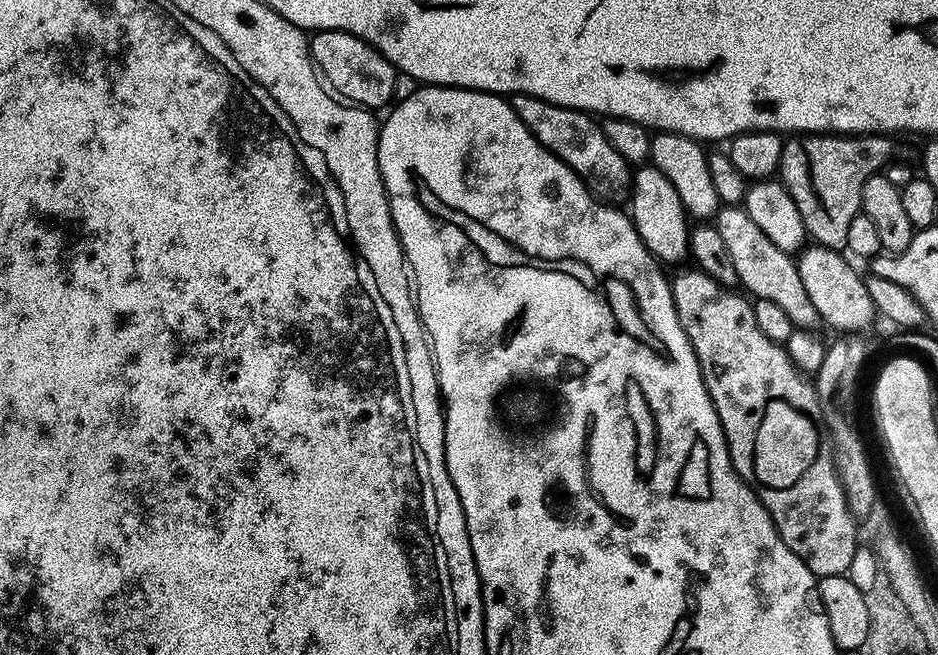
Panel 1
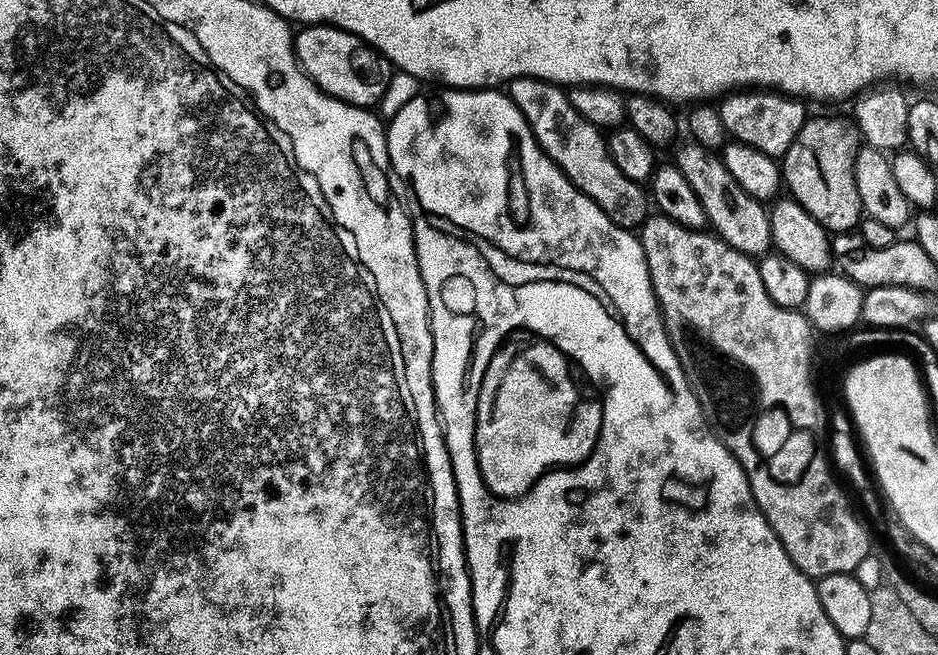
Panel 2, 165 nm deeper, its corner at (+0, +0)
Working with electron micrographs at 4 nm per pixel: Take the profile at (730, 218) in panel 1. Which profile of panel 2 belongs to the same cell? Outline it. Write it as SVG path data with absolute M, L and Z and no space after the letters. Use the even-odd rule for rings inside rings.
M687 142L676 152L674 165L682 172L686 181L693 187L707 216L707 223L734 250L753 258L759 258L772 248L769 209L761 201L754 199L726 170L723 159L713 149L704 148L695 142Z

